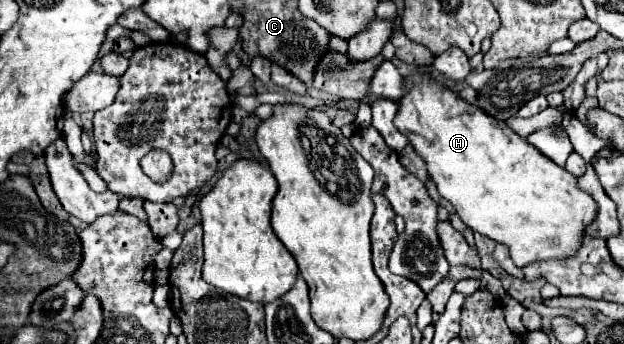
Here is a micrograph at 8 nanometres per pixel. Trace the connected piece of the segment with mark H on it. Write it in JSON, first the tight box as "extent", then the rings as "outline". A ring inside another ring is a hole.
{"extent":[394,73,598,267],"outline":[[[426,73],[406,77],[404,87],[408,93],[398,103],[400,109],[394,125],[408,137],[416,153],[426,161],[438,193],[454,205],[466,227],[506,245],[516,267],[526,267],[544,259],[568,259],[578,253],[586,227],[598,215],[598,205],[592,195],[578,187],[576,177],[554,165],[548,157],[542,157],[542,153],[538,153],[532,145],[526,145],[526,139],[516,135],[506,123],[494,121],[494,117],[486,117],[486,113],[478,113],[474,105],[432,81]]]}

